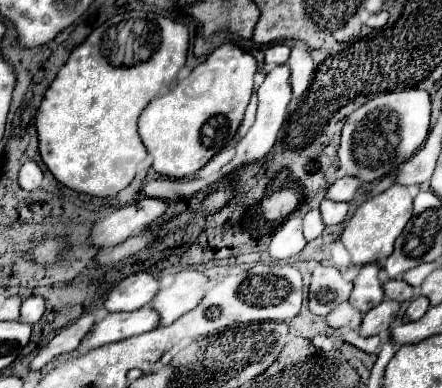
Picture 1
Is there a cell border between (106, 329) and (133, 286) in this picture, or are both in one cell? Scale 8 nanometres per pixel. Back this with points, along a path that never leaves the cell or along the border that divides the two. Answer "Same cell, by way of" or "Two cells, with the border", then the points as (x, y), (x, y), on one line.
Two cells, with the border (105, 312), (132, 312), (143, 308), (143, 306), (150, 305)

